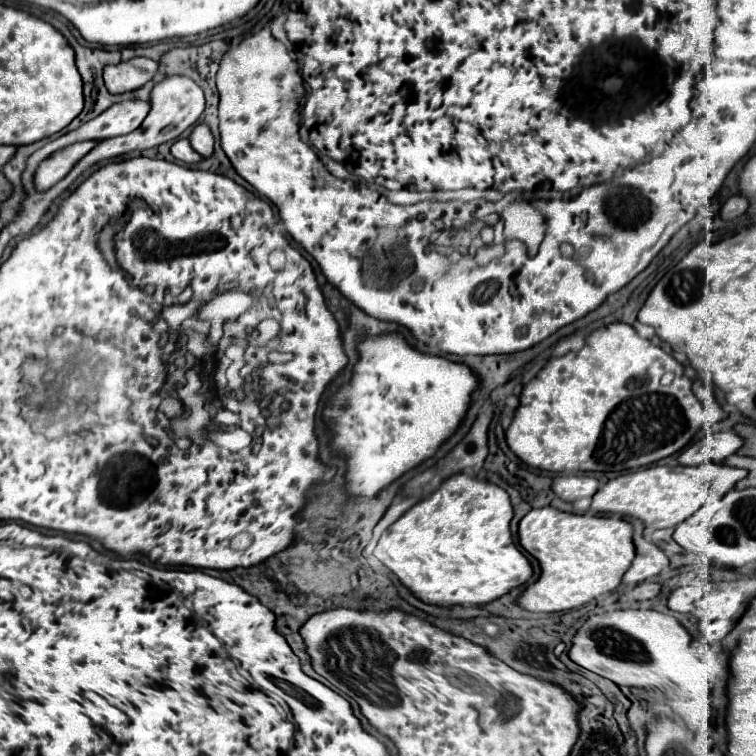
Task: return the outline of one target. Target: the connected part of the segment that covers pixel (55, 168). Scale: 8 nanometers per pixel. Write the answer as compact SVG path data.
M82 141L82 143L74 143L66 149L56 151L54 155L50 155L48 159L44 159L36 173L34 173L34 189L36 191L46 191L52 185L56 185L60 179L64 179L68 175L68 171L74 167L74 163L86 155L98 141Z

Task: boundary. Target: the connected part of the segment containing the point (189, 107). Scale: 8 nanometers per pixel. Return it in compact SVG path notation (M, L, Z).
M170 75L154 85L150 93L150 103L152 103L152 109L142 123L142 129L136 131L136 151L174 141L184 129L192 127L204 111L204 93L190 77Z

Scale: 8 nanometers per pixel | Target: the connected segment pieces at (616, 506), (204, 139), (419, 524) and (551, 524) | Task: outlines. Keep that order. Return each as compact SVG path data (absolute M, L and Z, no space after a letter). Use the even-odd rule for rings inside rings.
M702 463L698 467L654 465L610 479L602 489L594 493L590 511L636 517L644 523L644 527L650 529L676 527L682 523L682 519L686 519L686 515L698 511L700 505L722 499L722 495L726 495L726 491L730 491L744 477L746 471L718 463Z
M198 123L194 127L194 131L190 133L190 143L194 147L194 151L198 151L202 157L212 155L212 147L214 147L214 137L212 131L206 123Z
M454 473L380 535L374 557L378 557L424 603L484 605L510 589L524 585L532 575L528 559L512 543L510 519L510 497L500 485L468 473Z
M540 507L520 519L518 539L538 559L540 579L530 583L528 591L522 591L516 603L536 613L568 611L616 589L634 559L632 525L618 517L572 515L554 507Z

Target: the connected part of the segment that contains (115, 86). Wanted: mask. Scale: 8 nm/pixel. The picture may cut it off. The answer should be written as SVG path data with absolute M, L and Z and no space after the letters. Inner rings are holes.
M134 57L108 65L104 69L104 83L110 93L126 93L148 83L158 71L158 63L148 57Z

